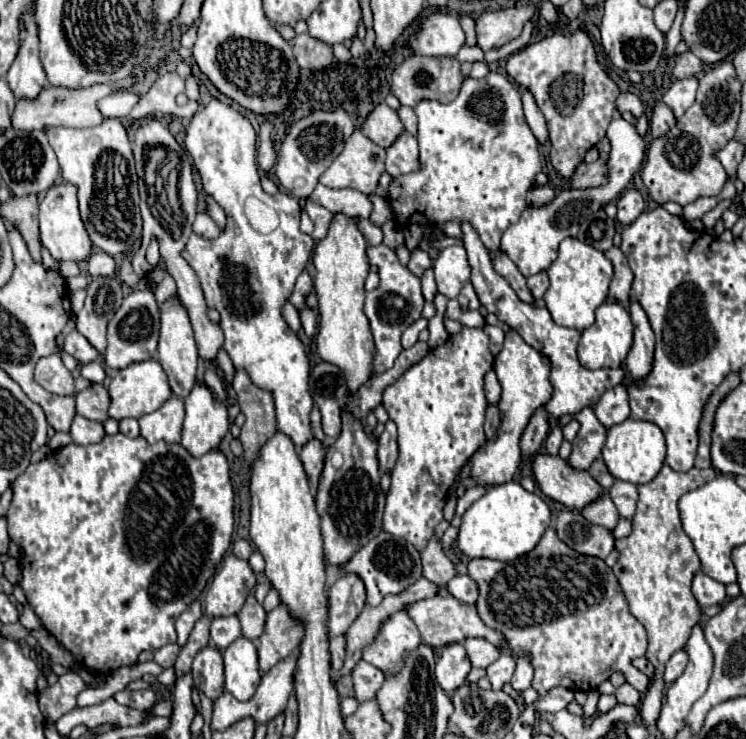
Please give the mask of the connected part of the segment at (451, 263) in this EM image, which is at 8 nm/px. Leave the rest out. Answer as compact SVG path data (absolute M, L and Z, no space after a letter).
M452 245L442 249L432 269L438 291L448 299L456 299L460 289L470 281L470 265L466 257L466 249L462 245Z

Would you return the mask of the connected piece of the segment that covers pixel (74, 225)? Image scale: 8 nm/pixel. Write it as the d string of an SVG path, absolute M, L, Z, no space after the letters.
M56 183L40 201L40 239L54 259L72 259L80 263L90 255L92 243L80 219L76 187L72 183Z

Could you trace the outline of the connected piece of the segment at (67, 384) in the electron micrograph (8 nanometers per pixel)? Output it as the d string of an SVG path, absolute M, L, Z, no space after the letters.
M60 355L40 359L34 371L34 379L54 395L70 395L70 397L76 395L72 373L64 367Z

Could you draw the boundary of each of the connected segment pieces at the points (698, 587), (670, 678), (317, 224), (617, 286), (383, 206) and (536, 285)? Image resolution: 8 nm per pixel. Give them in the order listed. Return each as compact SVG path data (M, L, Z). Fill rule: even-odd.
M696 571L692 579L692 593L698 601L698 605L704 609L708 605L722 605L726 601L726 591L724 585L710 579L706 573Z
M680 649L680 651L676 651L672 657L670 657L670 661L666 663L666 673L664 673L664 681L670 685L670 683L674 683L674 679L678 679L678 675L682 675L682 671L684 671L684 667L686 667L686 661L688 661L688 657L686 657L686 653Z
M310 197L306 199L304 209L306 209L306 213L310 215L310 219L314 221L314 233L312 233L312 239L314 239L314 241L324 239L326 233L328 233L330 223L332 223L332 219L334 219L334 213L328 211L328 209L324 209L322 205L314 203Z
M612 247L604 253L612 265L614 265L614 279L610 283L610 297L614 301L618 301L620 305L628 307L630 301L628 301L628 293L630 293L630 287L632 287L632 281L634 281L634 275L628 267L628 259L626 255L620 251L620 247Z
M370 193L368 199L372 201L373 211L370 216L370 221L376 226L381 226L386 221L393 218L392 210L385 198L378 197L376 193Z
M544 271L528 277L528 289L530 289L530 293L534 295L534 299L542 299L542 295L544 295L546 289L548 289L548 285L550 285L550 281L548 281L548 275L546 275Z

